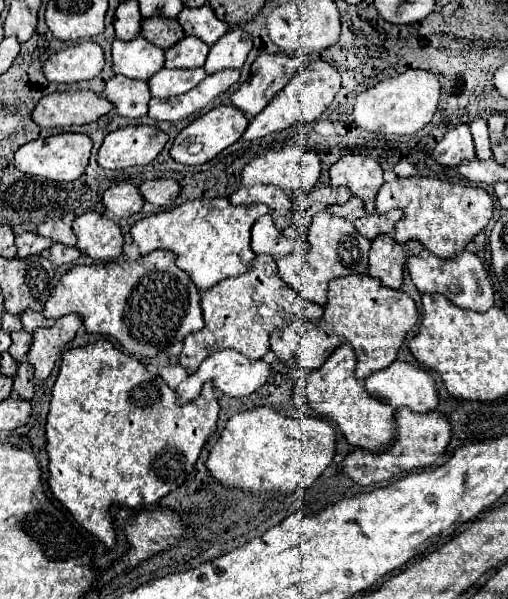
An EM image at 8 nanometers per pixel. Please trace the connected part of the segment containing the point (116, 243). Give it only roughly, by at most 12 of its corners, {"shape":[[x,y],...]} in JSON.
{"shape":[[86,211],[72,223],[76,247],[96,261],[122,255],[116,221]]}

